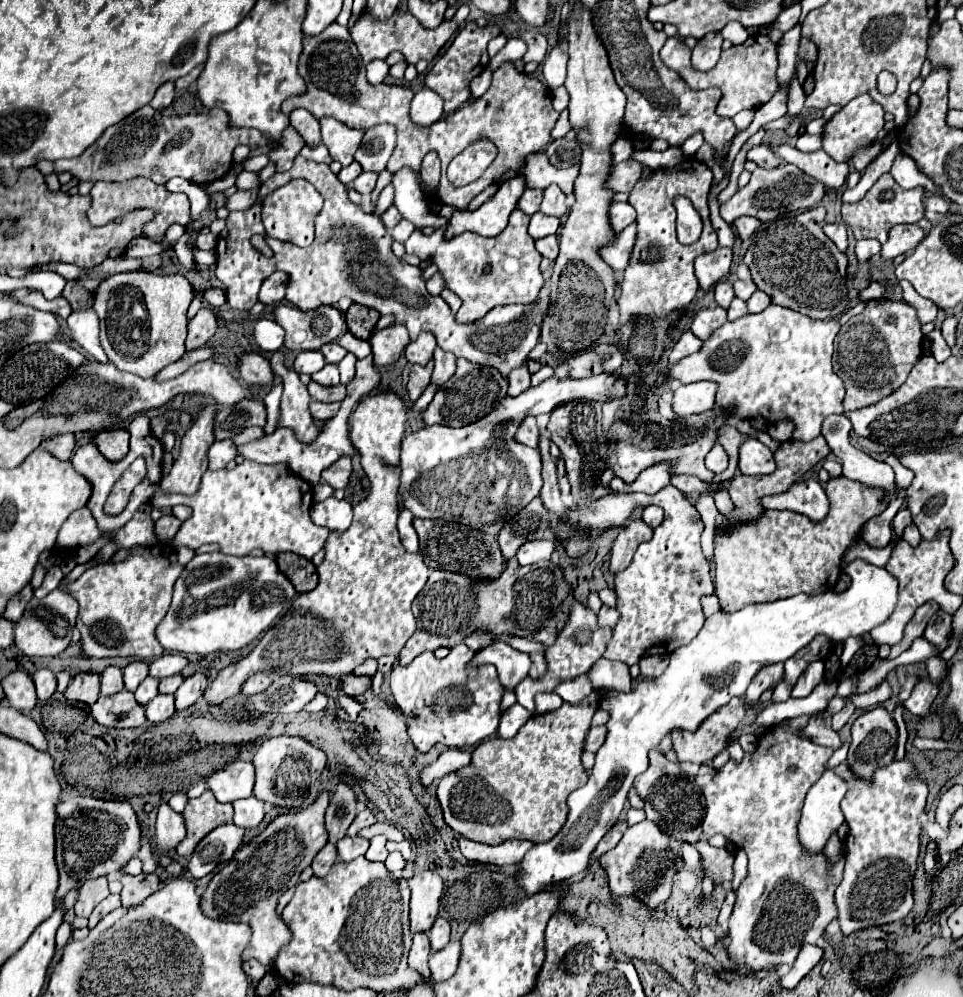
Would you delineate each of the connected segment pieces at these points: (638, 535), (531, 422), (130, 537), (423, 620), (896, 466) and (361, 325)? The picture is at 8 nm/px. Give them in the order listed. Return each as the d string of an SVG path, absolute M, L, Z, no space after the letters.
M635 519L627 527L623 527L611 549L609 567L607 567L609 573L615 575L615 573L623 571L631 563L631 557L633 557L635 549L639 547L639 543L649 541L651 537L653 537L653 529L645 523L641 523L641 519Z
M525 417L515 433L515 441L527 447L537 447L537 437L539 437L539 429L535 425L535 417Z
M139 509L133 519L121 527L119 531L113 531L113 541L119 543L121 549L129 549L131 545L145 545L145 547L151 547L157 543L157 537L155 537L155 523L149 515L151 509Z
M509 559L507 569L499 579L477 583L459 573L433 571L427 585L413 601L417 631L401 649L399 663L407 665L423 651L435 651L439 647L451 649L477 629L491 631L493 635L513 633L517 637L533 637L547 627L567 595L569 585L563 579L563 571L551 561L521 567L515 559Z
M893 455L887 457L887 463L893 467L893 471L895 471L895 483L899 487L907 487L913 481L913 471L909 471L907 467L903 467L897 457L893 457Z
M353 303L347 313L345 313L345 321L347 321L347 329L349 333L353 333L357 339L369 339L377 321L379 321L379 313L369 309L369 307L361 307L357 303Z

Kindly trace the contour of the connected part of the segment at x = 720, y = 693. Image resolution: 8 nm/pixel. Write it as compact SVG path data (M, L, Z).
M855 559L843 567L843 573L851 577L851 587L845 593L801 593L775 603L747 605L735 613L717 611L705 619L703 629L689 645L671 653L671 663L661 677L641 681L631 693L605 691L601 709L611 713L605 745L597 751L585 787L579 787L569 795L569 817L563 829L551 841L535 843L519 863L519 871L515 873L519 887L527 895L535 895L549 885L561 883L587 869L591 851L607 829L617 823L633 785L633 777L649 767L649 749L657 747L661 737L671 729L695 731L705 717L723 707L731 697L743 697L759 669L785 662L816 635L845 641L869 633L893 613L897 603L897 579L891 577L887 569Z

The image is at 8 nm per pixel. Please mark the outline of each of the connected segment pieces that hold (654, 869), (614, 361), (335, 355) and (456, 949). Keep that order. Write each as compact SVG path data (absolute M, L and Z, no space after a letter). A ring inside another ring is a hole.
M641 821L633 827L627 827L617 847L599 857L599 865L607 871L609 893L613 899L633 895L647 909L657 909L667 901L673 889L675 873L681 867L681 847L685 841L667 837L653 821Z
M597 345L591 351L565 359L563 363L569 365L569 377L581 379L601 373L615 373L623 363L623 353L615 345Z
M335 341L323 345L323 347L321 347L321 353L325 355L325 361L327 361L327 363L339 363L339 361L347 355L347 351L345 351L339 343L335 343Z
M449 941L449 945L437 953L431 955L429 967L435 971L435 981L445 981L457 971L457 963L461 957L461 941Z

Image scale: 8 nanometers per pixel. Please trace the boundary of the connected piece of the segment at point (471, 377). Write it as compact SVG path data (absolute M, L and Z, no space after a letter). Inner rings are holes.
M457 359L457 371L455 375L443 385L441 393L435 393L431 405L423 411L425 425L451 425L451 427L463 427L469 425L499 405L499 401L507 395L507 379L491 367L479 367L469 361Z

